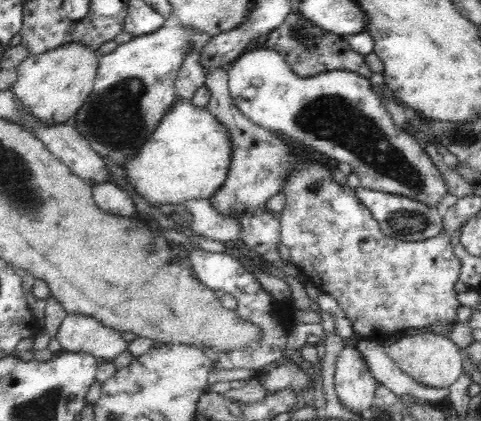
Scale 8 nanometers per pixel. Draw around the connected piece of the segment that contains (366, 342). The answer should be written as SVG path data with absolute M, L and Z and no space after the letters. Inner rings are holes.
M356 339L354 346L360 350L367 363L369 373L377 383L386 386L398 397L405 398L409 393L422 403L430 404L444 399L446 395L450 394L449 387L438 388L416 383L392 361L392 358L387 354L387 347L382 343L369 339Z

